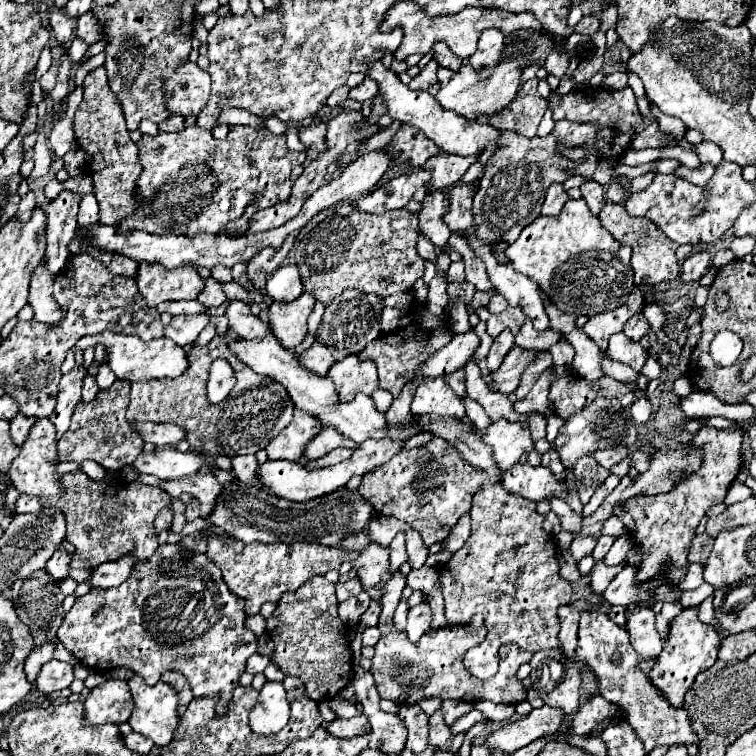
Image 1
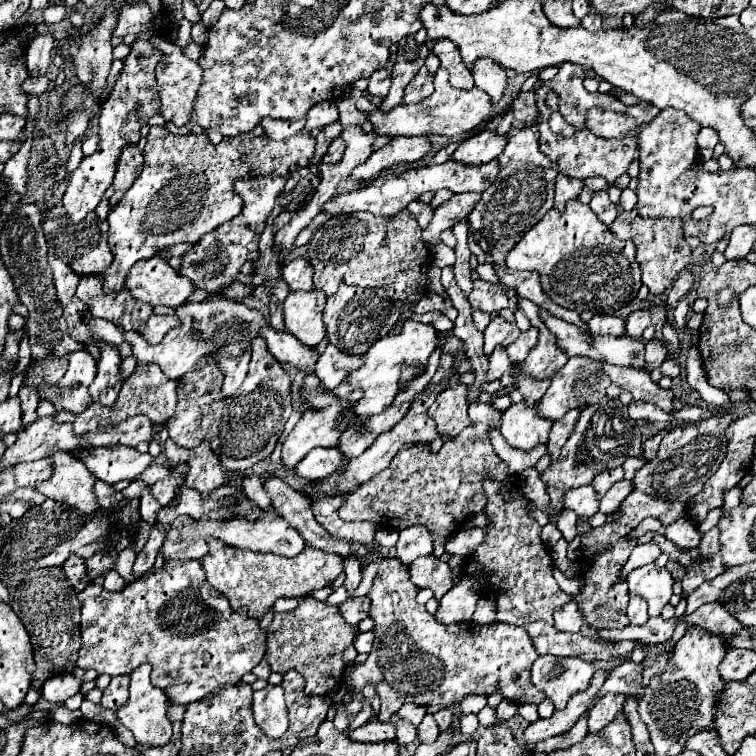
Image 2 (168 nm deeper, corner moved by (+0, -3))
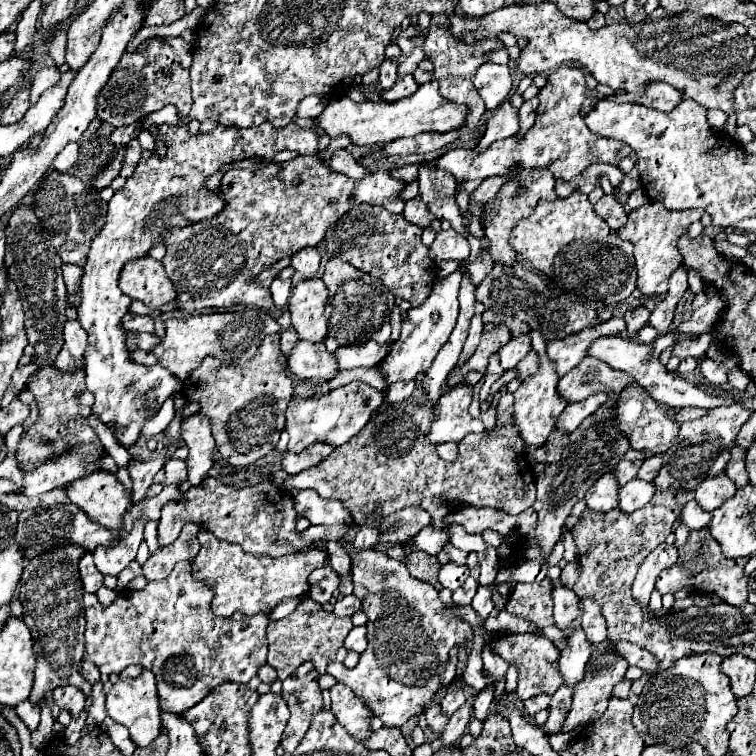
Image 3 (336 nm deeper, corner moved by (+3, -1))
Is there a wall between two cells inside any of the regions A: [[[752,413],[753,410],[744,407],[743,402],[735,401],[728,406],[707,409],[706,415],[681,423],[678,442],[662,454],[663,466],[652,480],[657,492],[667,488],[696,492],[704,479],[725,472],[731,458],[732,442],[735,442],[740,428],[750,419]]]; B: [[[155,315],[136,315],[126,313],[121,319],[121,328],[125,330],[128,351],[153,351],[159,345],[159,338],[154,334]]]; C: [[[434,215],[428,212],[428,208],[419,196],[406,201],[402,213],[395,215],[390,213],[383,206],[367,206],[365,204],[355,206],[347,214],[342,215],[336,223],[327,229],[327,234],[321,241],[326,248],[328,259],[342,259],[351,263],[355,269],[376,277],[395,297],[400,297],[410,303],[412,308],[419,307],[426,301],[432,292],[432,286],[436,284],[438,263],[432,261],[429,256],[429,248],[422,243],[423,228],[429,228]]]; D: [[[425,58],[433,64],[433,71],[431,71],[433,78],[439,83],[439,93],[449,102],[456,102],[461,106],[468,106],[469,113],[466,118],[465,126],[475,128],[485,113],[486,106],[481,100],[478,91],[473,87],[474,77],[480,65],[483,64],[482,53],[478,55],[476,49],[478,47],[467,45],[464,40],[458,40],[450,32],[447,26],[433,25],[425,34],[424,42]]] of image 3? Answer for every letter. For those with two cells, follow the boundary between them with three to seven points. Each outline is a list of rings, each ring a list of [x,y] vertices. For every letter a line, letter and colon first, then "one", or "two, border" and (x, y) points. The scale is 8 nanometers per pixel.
A: one
B: two, border (125, 330), (129, 329), (134, 333), (144, 331), (153, 334)
C: two, border (400, 214), (413, 224), (423, 227)
D: one

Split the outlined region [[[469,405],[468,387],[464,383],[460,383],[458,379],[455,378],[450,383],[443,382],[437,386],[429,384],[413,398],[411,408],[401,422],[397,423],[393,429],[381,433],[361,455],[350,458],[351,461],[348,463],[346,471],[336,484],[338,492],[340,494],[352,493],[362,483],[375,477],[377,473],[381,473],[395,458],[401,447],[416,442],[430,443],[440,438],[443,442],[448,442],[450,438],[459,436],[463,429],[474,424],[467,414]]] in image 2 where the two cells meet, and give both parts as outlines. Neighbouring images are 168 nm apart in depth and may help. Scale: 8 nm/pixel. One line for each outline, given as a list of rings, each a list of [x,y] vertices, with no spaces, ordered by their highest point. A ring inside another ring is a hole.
[[[456,378],[447,383],[446,389],[440,391],[428,410],[440,436],[455,438],[463,429],[474,424],[467,414],[469,405],[467,385]]]
[[[443,382],[437,386],[428,385],[424,390],[416,394],[415,398],[412,400],[411,408],[409,412],[403,417],[403,420],[393,429],[381,433],[377,437],[376,441],[371,444],[370,447],[365,449],[361,455],[355,458],[350,458],[349,465],[346,471],[344,471],[342,477],[338,480],[336,488],[340,494],[352,493],[365,483],[369,479],[375,477],[377,473],[385,470],[386,466],[391,463],[391,460],[395,458],[398,450],[401,447],[414,444],[416,442],[427,442],[430,443],[435,439],[442,439],[443,442],[448,442],[450,440],[447,436],[440,436],[440,433],[436,430],[436,423],[429,417],[428,410],[431,406],[432,401],[439,396],[440,391],[445,390],[447,386],[446,382]]]

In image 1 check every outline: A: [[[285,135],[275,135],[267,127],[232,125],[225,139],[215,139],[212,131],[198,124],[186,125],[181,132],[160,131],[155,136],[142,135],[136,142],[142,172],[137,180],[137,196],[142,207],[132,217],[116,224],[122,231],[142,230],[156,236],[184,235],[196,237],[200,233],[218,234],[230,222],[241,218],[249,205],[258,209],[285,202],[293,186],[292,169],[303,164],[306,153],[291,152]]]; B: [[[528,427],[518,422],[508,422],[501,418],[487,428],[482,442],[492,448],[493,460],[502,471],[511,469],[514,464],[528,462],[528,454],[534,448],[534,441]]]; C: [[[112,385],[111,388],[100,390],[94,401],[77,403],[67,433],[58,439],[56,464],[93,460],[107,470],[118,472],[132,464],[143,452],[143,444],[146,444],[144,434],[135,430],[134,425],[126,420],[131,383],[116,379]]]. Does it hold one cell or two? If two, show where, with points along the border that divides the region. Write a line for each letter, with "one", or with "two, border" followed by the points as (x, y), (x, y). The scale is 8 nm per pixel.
A: one
B: one
C: one

